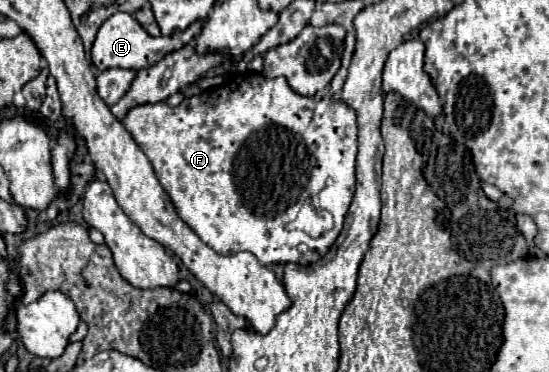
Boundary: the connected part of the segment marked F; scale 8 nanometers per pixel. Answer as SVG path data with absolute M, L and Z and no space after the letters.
M246 72L228 76L222 86L184 98L184 102L174 108L166 102L132 108L122 124L148 156L178 216L218 254L230 256L250 252L262 266L284 266L290 262L308 266L324 258L338 238L334 228L318 238L310 238L306 234L288 232L286 224L296 218L298 210L310 196L322 196L322 192L336 196L340 190L352 190L354 196L357 117L342 98L332 94L324 94L318 100L314 96L300 96L290 88L286 78L272 80L258 72Z

